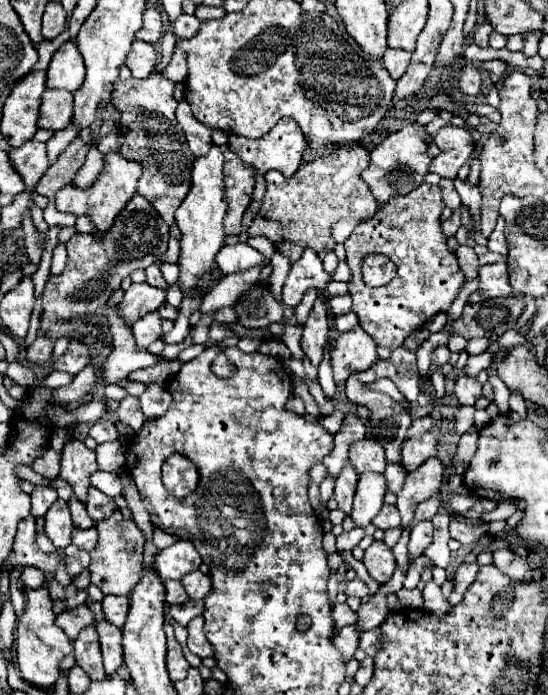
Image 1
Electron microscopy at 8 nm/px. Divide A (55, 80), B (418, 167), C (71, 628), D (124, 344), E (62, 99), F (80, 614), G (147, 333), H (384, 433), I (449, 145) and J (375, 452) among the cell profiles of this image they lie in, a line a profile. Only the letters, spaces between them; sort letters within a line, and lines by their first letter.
A
B
C F
D
E
G
H
I
J

